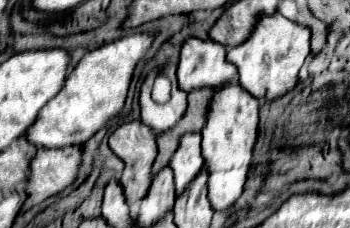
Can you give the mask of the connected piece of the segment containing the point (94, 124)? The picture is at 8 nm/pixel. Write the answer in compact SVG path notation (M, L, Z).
M152 33L128 35L88 51L72 73L68 73L64 89L60 89L60 93L56 93L56 97L52 97L44 109L40 109L38 121L34 121L32 129L24 133L28 143L36 145L36 149L62 149L68 145L86 143L98 129L104 127L110 117L122 109L134 67L148 51L152 37Z

